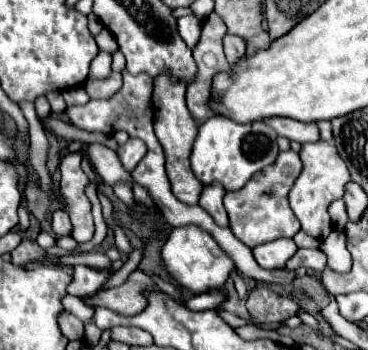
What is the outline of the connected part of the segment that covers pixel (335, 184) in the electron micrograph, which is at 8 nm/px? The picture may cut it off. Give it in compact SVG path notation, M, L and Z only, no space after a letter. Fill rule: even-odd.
M319 140L317 144L303 144L299 156L303 162L303 172L289 192L289 204L291 204L291 210L295 212L297 220L301 222L301 230L307 232L309 236L321 240L321 238L327 238L333 230L327 208L333 200L343 198L347 184L351 182L351 174L349 174L349 168L345 166L345 162L341 160L335 144L331 144L331 142Z

